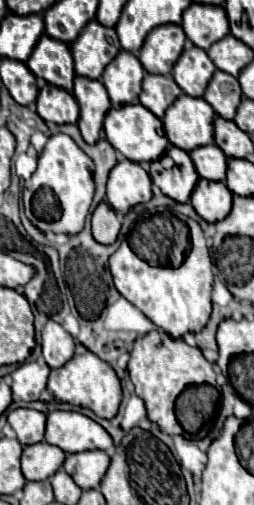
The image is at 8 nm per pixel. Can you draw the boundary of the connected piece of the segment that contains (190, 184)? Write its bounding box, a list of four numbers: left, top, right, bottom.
[150,145,198,203]

